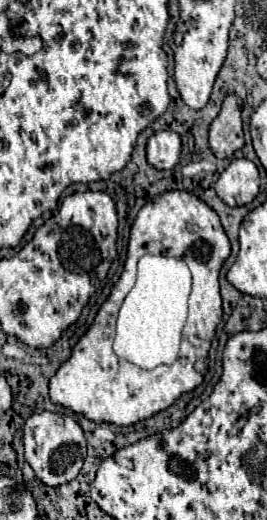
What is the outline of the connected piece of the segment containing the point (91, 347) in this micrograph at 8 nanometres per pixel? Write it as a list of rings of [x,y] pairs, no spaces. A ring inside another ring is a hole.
[[[170,190],[146,202],[130,228],[128,258],[120,274],[120,280],[114,284],[108,300],[102,304],[90,330],[74,346],[72,356],[50,378],[48,386],[52,404],[82,414],[92,422],[132,426],[138,420],[146,420],[158,414],[160,410],[166,410],[182,394],[192,392],[196,386],[200,386],[204,380],[204,372],[208,370],[206,366],[208,350],[216,334],[216,326],[222,318],[218,274],[228,256],[230,256],[230,242],[218,220],[218,214],[198,196],[182,190]],[[144,254],[164,254],[182,258],[192,272],[192,290],[188,300],[190,314],[182,332],[182,346],[178,352],[178,360],[172,366],[160,366],[154,370],[142,370],[118,358],[112,350],[118,310],[126,294],[134,288],[136,262]]]

